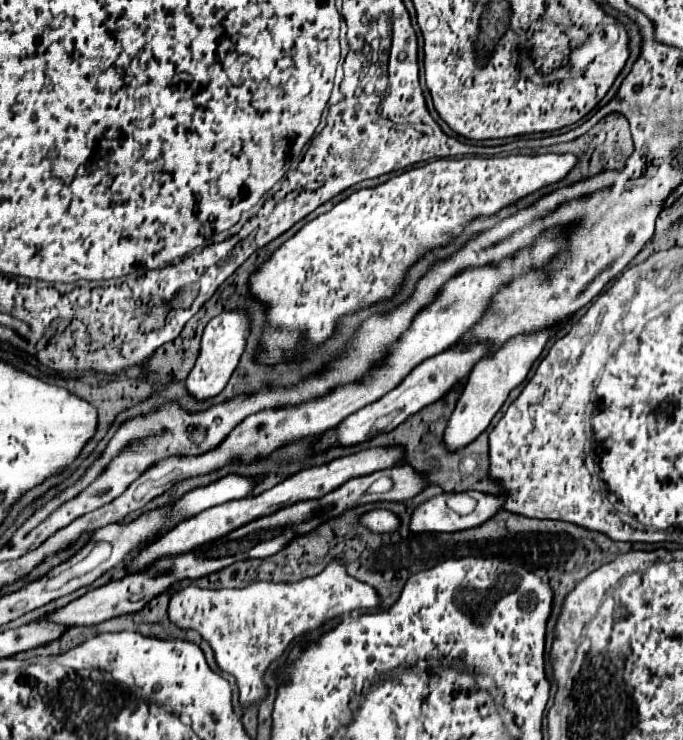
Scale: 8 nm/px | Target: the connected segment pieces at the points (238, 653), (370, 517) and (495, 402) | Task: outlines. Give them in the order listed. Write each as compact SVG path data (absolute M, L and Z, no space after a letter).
M331 561L323 573L289 585L257 581L243 589L213 591L189 585L183 591L171 591L169 619L181 629L195 629L211 643L221 671L237 679L239 701L249 705L267 695L261 677L269 663L275 661L293 639L307 635L329 619L377 605L379 597L367 583L349 577L341 561Z
M373 509L361 517L361 523L365 523L371 531L387 533L387 531L395 531L399 527L399 517L385 509Z
M559 325L549 331L539 331L539 335L525 335L525 339L513 339L513 343L509 343L509 347L505 347L505 351L501 351L501 355L495 355L493 359L477 361L477 365L471 369L469 383L465 385L465 389L457 401L457 407L447 423L447 429L443 433L443 443L445 443L447 451L455 453L455 451L467 447L489 427L495 413L507 401L511 389L515 389L527 377L533 361L541 355L545 343L549 341L551 335L555 335L557 329L559 329Z

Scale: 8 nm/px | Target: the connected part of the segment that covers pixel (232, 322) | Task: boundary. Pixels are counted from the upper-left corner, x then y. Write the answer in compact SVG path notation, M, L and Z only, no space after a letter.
M237 311L221 313L217 319L211 319L211 323L205 329L205 335L201 339L201 355L185 381L187 393L193 399L207 401L225 389L231 373L235 371L235 367L239 363L247 335L249 335L249 319L245 313L237 313Z

